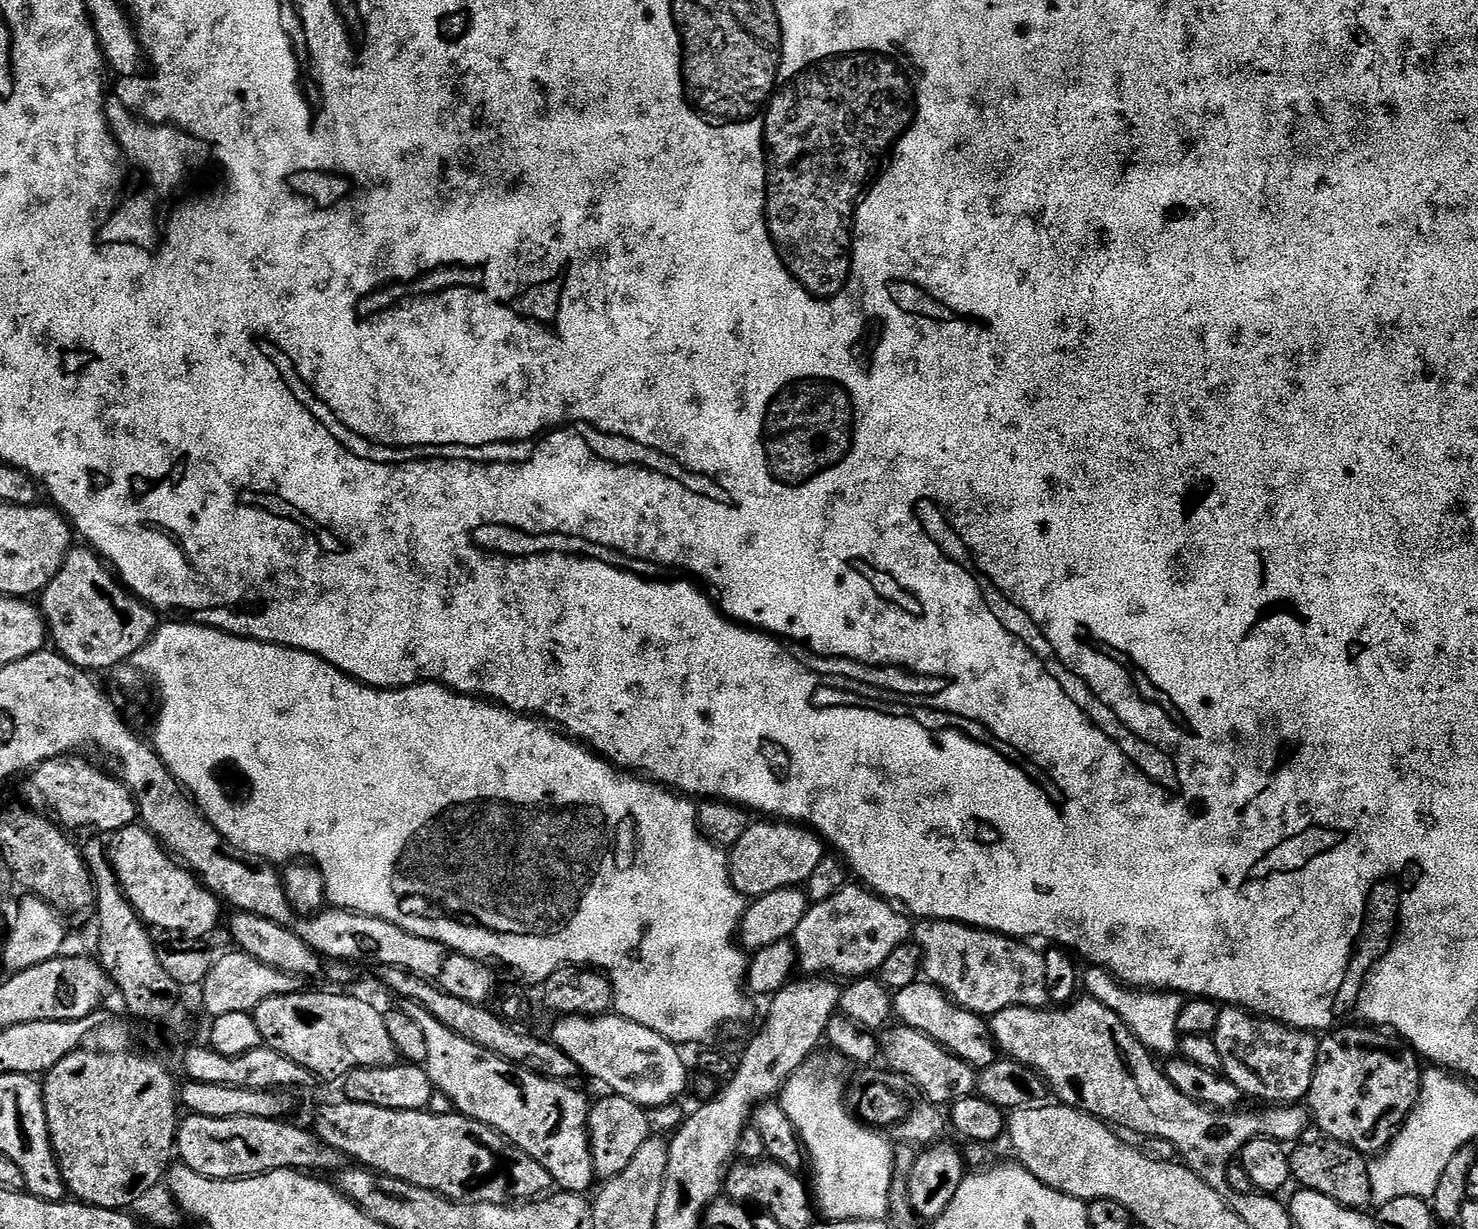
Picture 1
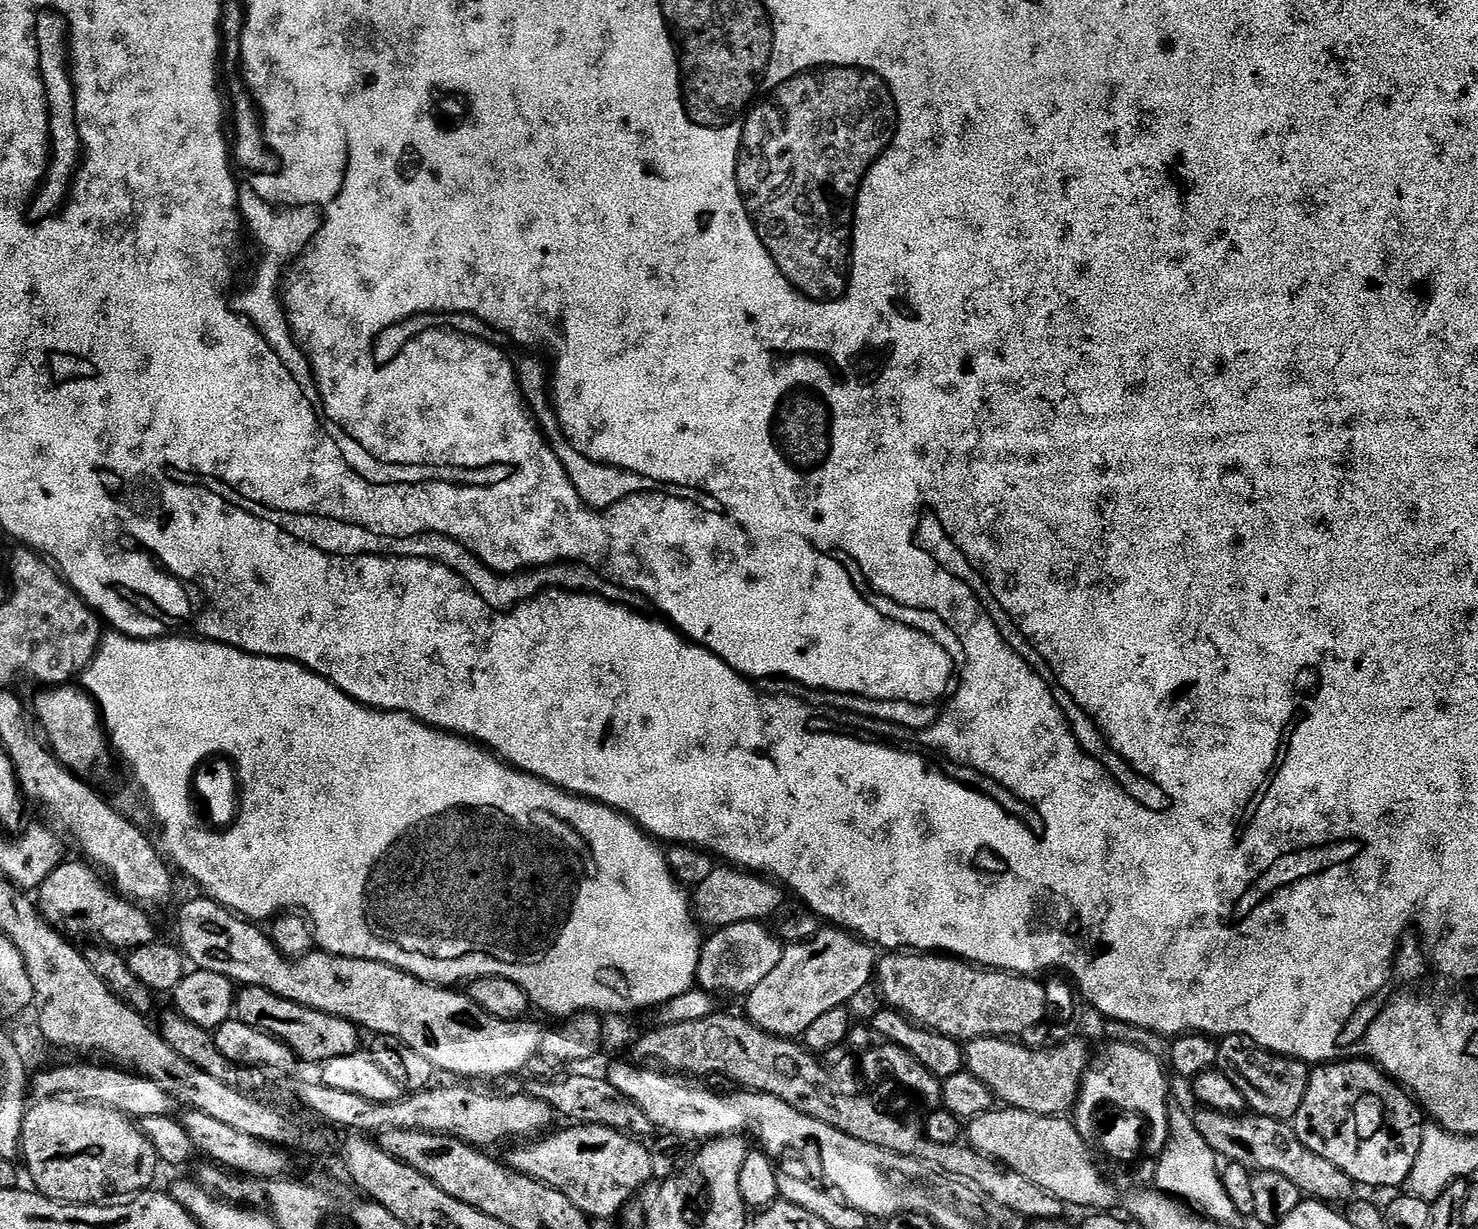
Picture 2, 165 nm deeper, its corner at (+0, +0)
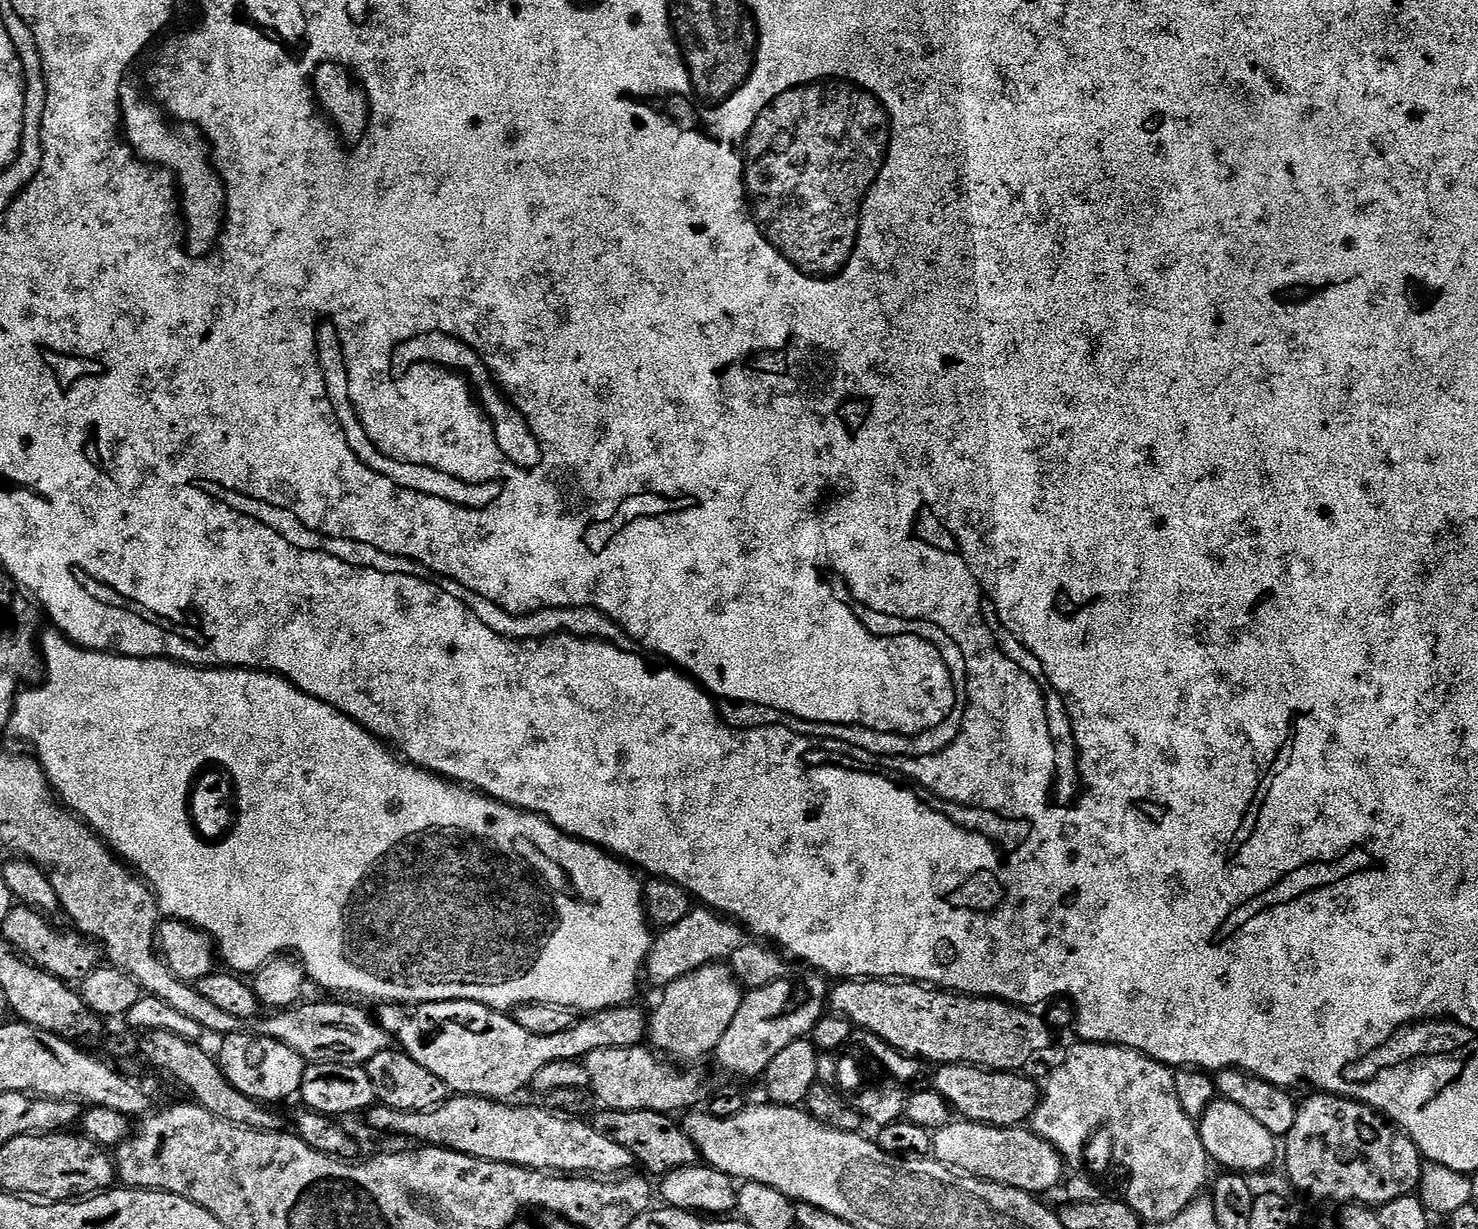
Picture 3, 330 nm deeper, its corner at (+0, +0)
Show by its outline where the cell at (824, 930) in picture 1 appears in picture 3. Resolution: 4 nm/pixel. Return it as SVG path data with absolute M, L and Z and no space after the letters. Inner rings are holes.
M804 970L801 976L789 974L769 985L751 989L738 1006L734 1022L730 1022L726 1034L722 1034L714 1060L720 1063L722 1071L732 1076L763 1077L770 1062L778 1058L790 1042L811 1037L814 1026L829 1007L829 991L829 981L815 970Z

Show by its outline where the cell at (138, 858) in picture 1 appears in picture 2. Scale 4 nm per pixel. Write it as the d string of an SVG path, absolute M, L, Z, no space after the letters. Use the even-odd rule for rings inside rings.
M65 859L49 874L46 882L42 882L38 889L38 907L41 916L56 929L57 932L71 938L73 941L88 940L93 936L93 941L117 950L135 950L144 944L153 943L157 939L156 928L147 911L139 904L124 899L115 887L93 865L83 859Z

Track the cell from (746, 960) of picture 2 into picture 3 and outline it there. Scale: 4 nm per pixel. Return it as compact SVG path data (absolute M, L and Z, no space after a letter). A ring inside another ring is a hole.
M724 962L702 966L667 985L663 992L660 1005L648 1016L647 1039L655 1051L676 1062L711 1057L745 997L742 985Z

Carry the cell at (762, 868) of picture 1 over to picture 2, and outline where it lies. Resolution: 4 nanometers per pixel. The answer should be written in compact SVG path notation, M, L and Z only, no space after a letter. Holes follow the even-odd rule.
M716 866L713 873L704 882L695 885L694 915L701 925L712 924L713 929L725 928L734 922L750 922L751 920L764 922L769 919L767 916L775 917L785 907L784 896L786 897L785 889L775 882L770 882L767 876L735 866Z

